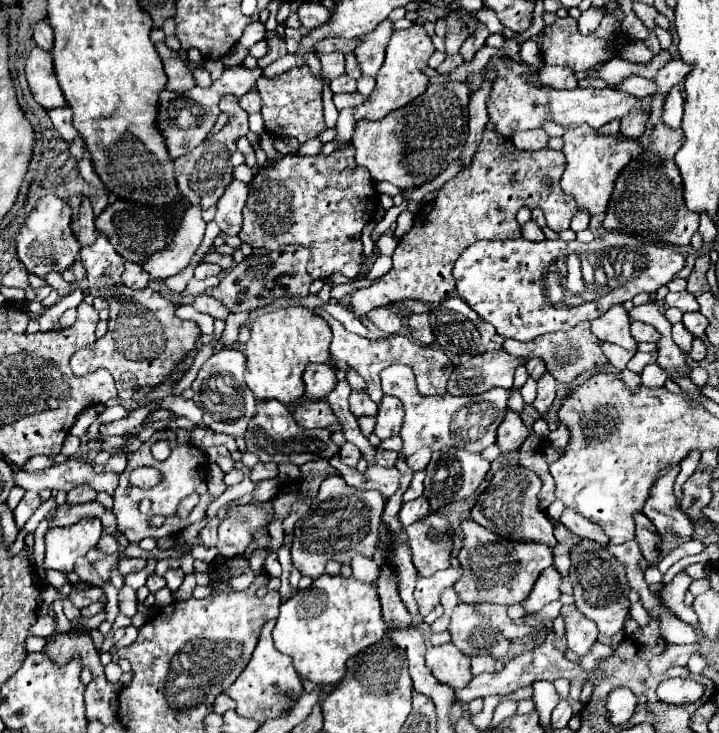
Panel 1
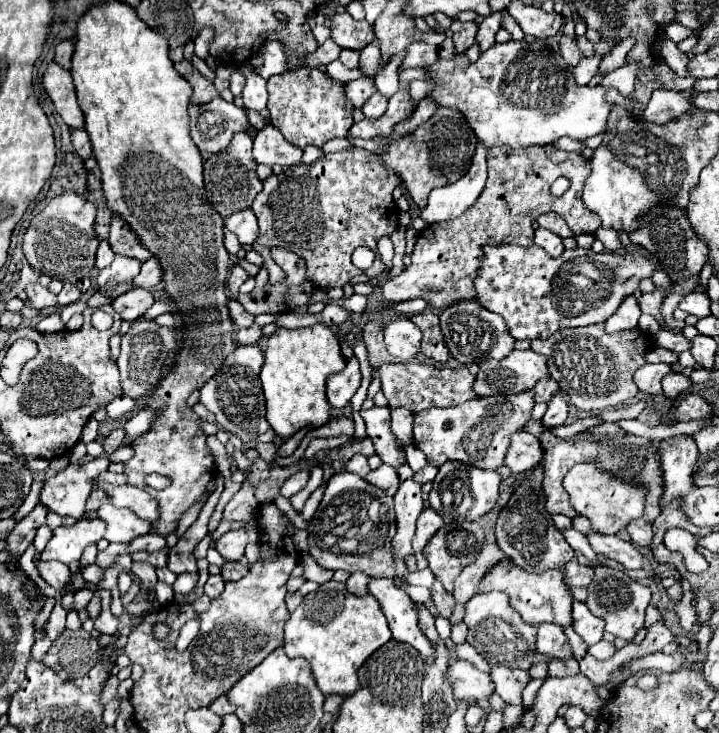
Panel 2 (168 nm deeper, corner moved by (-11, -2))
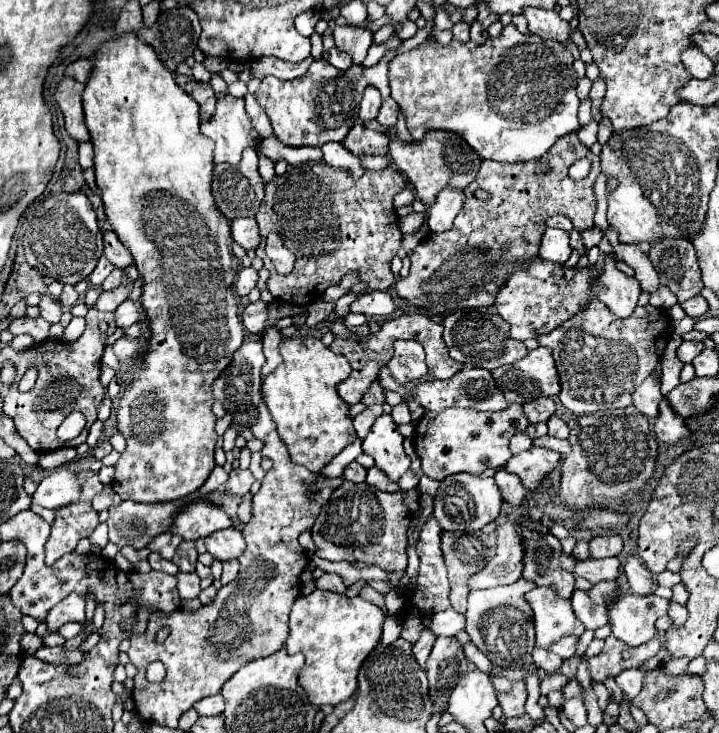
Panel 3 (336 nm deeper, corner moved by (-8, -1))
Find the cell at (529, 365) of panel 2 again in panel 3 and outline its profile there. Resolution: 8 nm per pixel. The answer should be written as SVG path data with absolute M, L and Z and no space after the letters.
M538 347L528 357L492 371L492 377L504 389L510 403L524 405L538 397L556 397L560 379L548 347Z

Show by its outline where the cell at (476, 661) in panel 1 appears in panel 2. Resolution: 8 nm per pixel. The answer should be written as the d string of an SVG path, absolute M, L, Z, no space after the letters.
M495 666L489 672L493 684L495 684L495 692L505 700L505 702L513 702L519 698L521 704L521 692L529 682L529 672L525 670L511 670L505 666Z

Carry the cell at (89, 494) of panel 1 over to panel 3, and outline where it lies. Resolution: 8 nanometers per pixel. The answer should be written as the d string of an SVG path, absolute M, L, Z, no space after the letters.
M104 487L100 493L96 494L94 501L92 501L92 507L97 512L104 511L104 509L110 509L114 505L118 505L122 499L118 497L118 493L112 489L112 487Z

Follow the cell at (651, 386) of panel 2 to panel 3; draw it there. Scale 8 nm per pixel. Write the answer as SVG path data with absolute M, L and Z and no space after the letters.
M648 377L644 383L634 391L634 405L648 417L658 417L658 405L662 401L660 393L660 379L658 377Z

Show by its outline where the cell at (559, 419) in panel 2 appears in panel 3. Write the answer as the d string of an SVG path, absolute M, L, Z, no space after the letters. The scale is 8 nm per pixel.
M552 417L548 421L548 435L552 437L558 437L558 439L568 439L568 425L560 419L560 417Z

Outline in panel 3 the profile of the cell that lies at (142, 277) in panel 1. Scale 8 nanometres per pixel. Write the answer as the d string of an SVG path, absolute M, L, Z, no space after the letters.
M124 301L116 313L114 313L114 321L120 329L126 329L130 325L134 325L138 321L138 309L140 309L140 303L138 301Z

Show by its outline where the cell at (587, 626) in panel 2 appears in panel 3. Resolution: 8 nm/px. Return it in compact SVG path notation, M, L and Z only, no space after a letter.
M576 589L574 595L572 595L572 607L574 607L576 617L584 623L586 629L594 631L594 629L598 629L598 627L608 623L608 607L594 603L590 599L588 591Z

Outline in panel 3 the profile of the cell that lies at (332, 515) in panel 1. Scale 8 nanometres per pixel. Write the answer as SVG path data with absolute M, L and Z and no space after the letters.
M348 483L336 489L330 501L322 507L320 517L312 529L312 539L316 545L316 555L328 561L348 561L348 563L370 563L384 571L402 571L408 565L406 545L408 527L412 521L412 511L404 503L400 491L386 493L372 489L368 483Z

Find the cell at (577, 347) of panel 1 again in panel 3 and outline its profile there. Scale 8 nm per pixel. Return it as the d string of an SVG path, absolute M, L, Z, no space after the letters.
M592 297L588 307L552 333L540 335L538 343L554 351L562 385L562 405L574 415L584 415L632 405L632 393L660 363L670 337L672 321L666 309L652 305L636 307L630 317L616 319L602 301Z

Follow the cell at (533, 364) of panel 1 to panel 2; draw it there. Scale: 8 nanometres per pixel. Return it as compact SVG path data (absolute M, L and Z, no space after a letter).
M545 376L535 384L533 390L535 390L535 402L549 402L549 398L559 390L559 386L551 376Z

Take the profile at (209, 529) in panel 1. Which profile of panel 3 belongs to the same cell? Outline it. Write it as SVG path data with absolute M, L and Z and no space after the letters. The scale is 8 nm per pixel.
M232 469L224 489L232 495L246 495L254 483L254 477L248 469Z

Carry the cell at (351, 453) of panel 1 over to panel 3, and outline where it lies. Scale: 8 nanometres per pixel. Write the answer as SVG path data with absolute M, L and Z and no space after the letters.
M352 461L346 469L344 469L344 479L346 481L354 481L354 483L362 483L366 479L366 469L362 465L358 465L356 461Z

